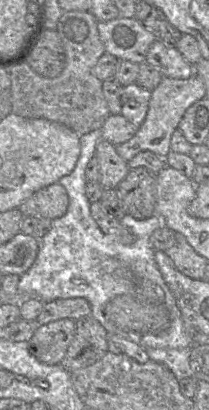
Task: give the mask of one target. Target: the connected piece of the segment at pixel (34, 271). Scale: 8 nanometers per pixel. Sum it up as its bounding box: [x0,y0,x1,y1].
[19,129,191,348]

